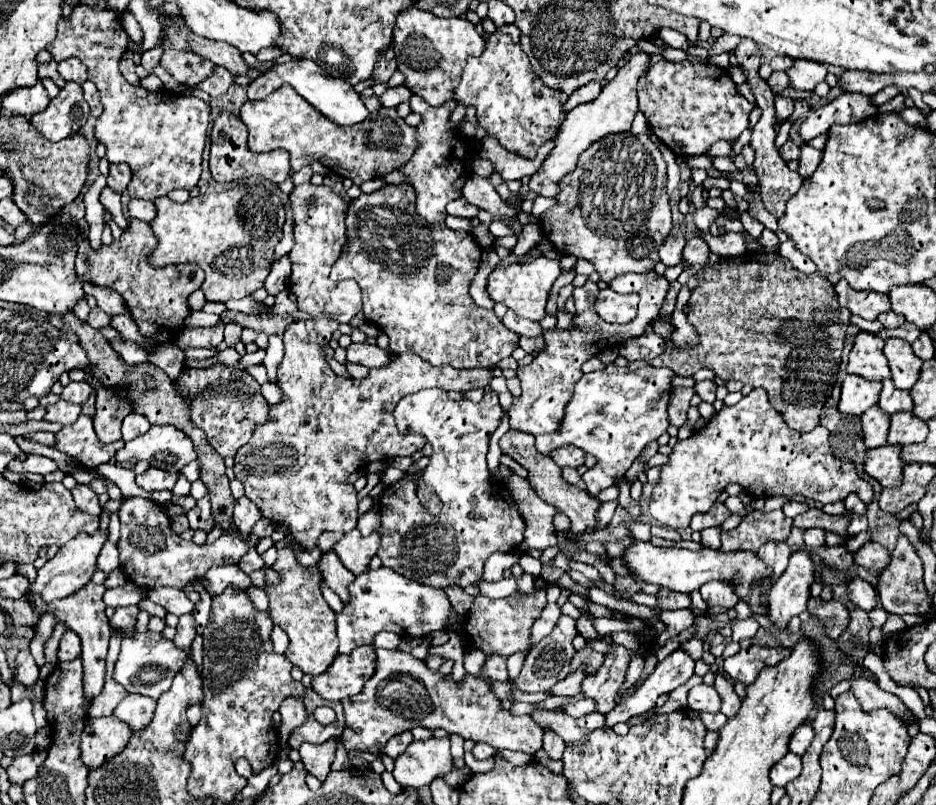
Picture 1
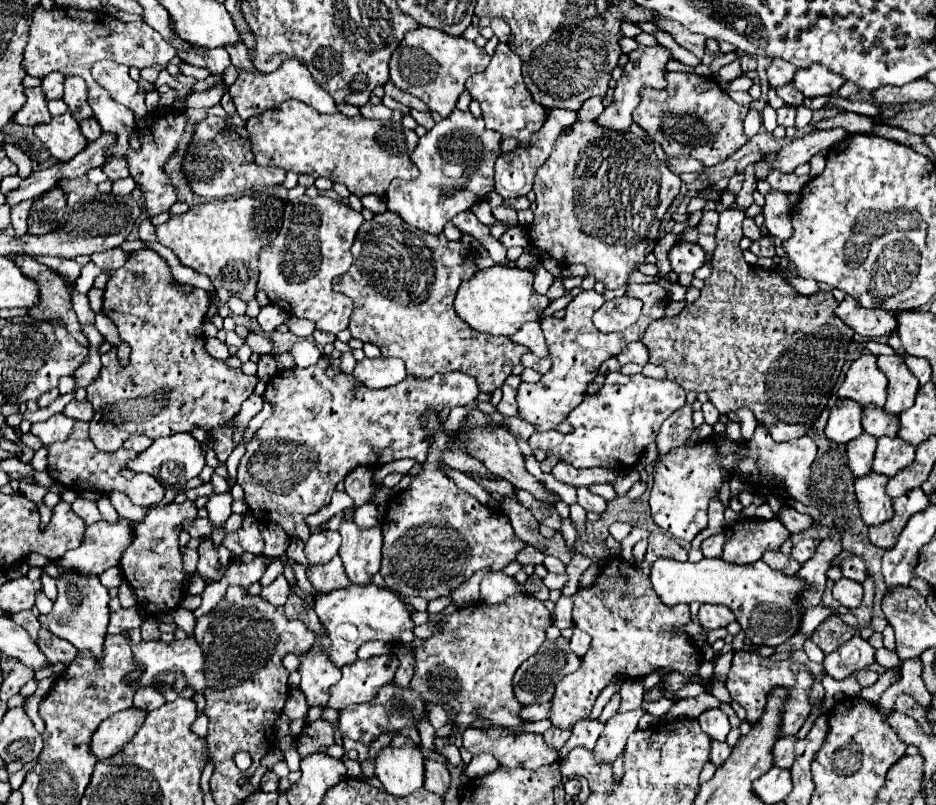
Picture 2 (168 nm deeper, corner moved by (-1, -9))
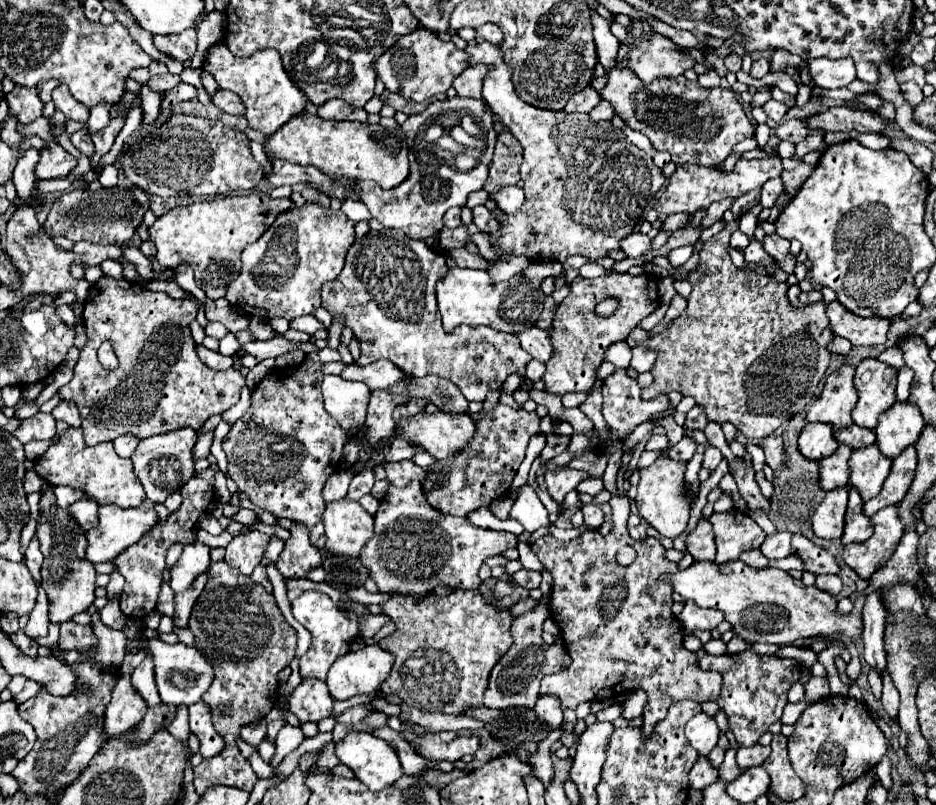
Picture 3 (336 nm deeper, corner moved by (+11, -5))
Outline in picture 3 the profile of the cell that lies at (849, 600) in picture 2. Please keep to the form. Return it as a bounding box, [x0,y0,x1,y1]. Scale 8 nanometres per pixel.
[814,576,842,596]

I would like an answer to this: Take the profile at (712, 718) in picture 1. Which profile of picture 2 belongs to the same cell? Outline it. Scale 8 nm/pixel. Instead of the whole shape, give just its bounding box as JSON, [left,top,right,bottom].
[710,740,732,766]

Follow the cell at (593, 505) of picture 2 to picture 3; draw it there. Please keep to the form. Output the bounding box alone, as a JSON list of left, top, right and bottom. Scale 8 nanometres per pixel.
[582,504,604,530]

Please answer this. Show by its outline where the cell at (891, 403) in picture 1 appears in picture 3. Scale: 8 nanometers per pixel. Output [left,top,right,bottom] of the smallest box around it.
[834,424,876,450]

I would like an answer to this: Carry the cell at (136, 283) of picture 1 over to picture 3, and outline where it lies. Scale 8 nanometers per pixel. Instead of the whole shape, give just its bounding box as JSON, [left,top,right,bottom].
[58,276,244,446]

